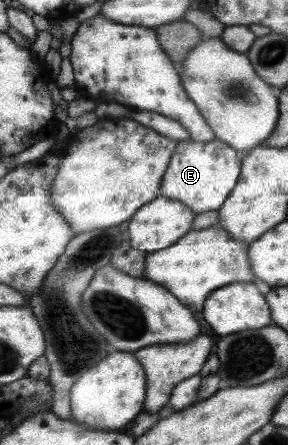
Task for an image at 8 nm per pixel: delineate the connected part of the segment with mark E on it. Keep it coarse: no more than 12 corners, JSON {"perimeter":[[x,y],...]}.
{"perimeter":[[180,142],[162,195],[219,211],[242,176],[236,148]]}

